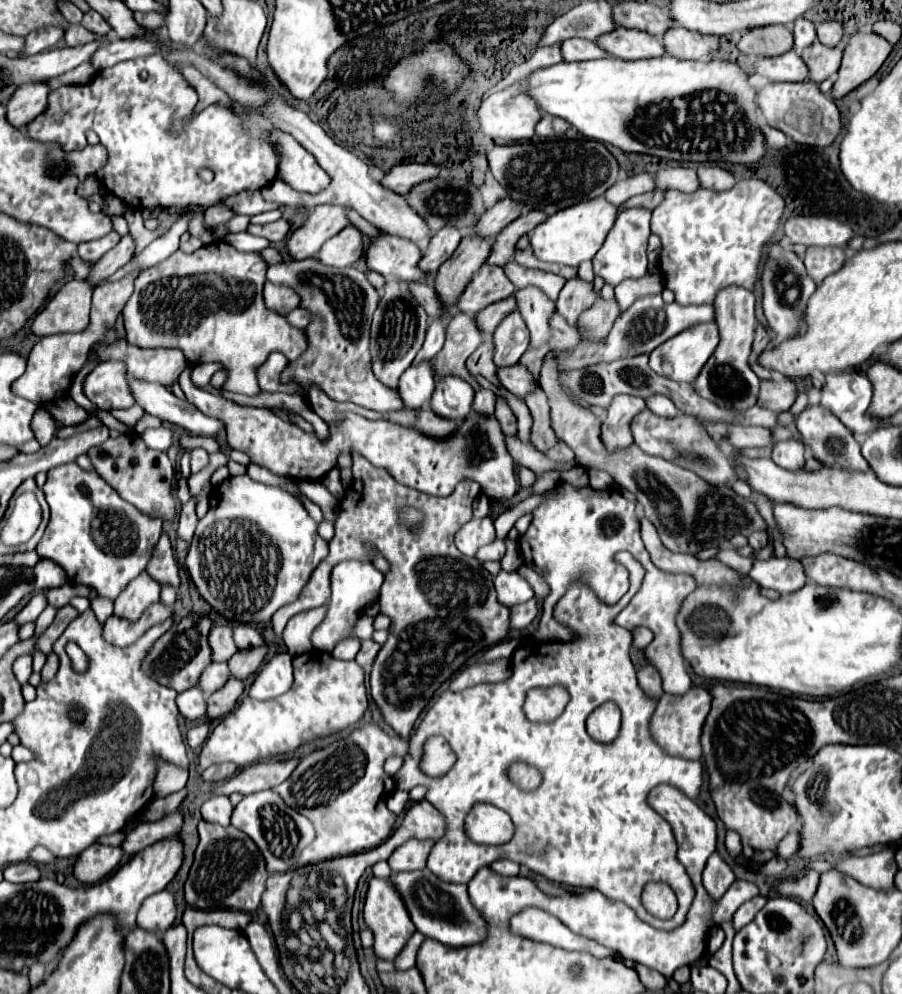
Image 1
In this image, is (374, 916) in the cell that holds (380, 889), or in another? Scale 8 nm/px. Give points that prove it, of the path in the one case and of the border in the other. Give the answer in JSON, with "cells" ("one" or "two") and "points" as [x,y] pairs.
{"cells":"one","points":[[374,895]]}

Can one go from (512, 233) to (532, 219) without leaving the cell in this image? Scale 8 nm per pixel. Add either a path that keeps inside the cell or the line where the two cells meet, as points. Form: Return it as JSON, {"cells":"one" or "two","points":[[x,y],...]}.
{"cells":"one","points":[[521,222]]}

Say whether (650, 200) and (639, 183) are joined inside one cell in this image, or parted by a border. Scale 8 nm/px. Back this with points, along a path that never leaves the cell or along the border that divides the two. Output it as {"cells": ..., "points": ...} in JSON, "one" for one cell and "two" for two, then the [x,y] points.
{"cells":"two","points":[[618,207],[621,207],[627,200],[629,200],[629,198],[632,198],[633,196],[652,191],[655,192],[656,189]]}

